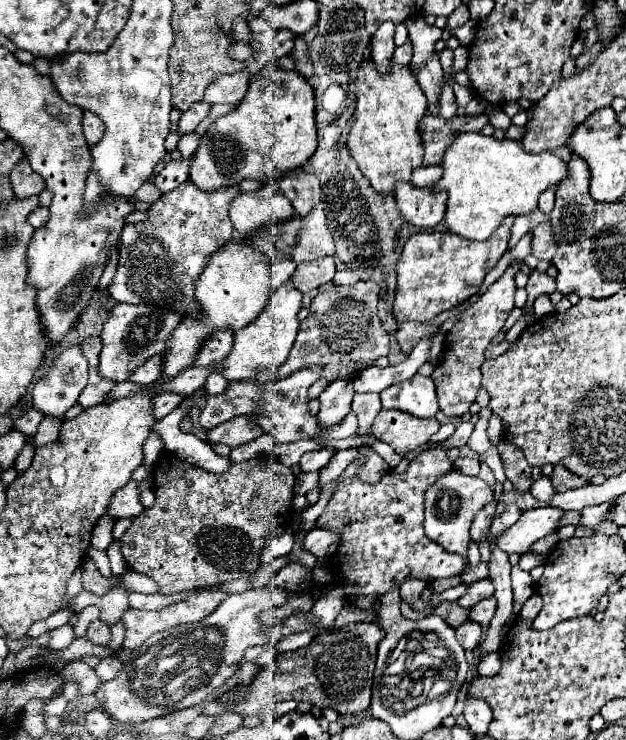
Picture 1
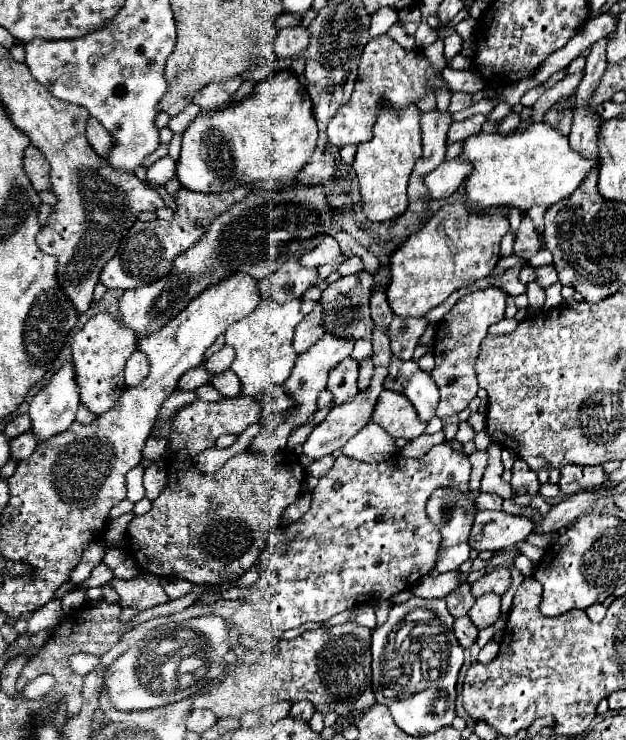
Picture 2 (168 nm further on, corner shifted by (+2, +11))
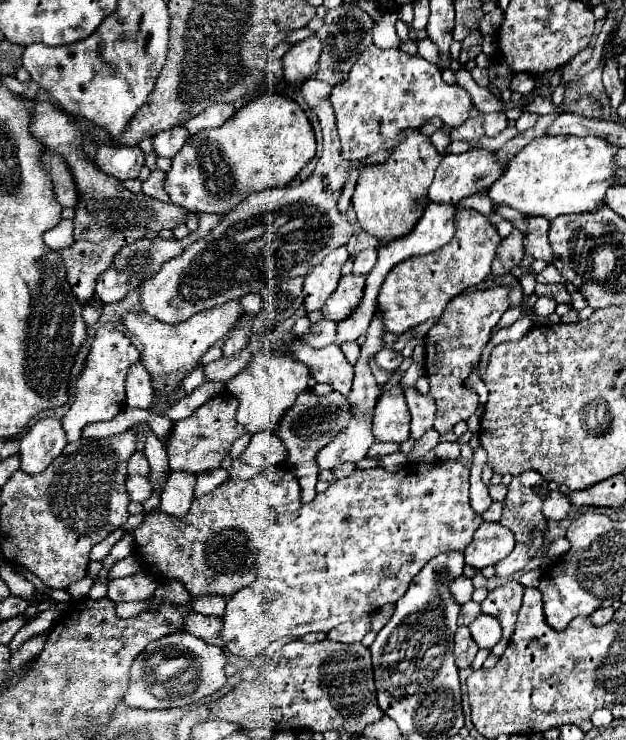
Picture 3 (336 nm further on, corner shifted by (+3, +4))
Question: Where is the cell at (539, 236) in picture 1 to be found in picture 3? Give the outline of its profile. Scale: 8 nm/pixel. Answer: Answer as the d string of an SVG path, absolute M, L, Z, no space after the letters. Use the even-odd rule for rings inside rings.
M514 229L506 239L502 239L500 247L496 249L492 273L494 275L510 273L516 265L520 265L522 257L524 257L524 235L518 229Z

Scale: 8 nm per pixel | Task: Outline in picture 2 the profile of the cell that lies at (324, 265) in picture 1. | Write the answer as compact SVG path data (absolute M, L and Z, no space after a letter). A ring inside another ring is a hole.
M297 260L285 262L271 278L271 298L279 302L287 302L289 294L293 298L303 296L303 292L315 282L317 270L315 268L305 268Z

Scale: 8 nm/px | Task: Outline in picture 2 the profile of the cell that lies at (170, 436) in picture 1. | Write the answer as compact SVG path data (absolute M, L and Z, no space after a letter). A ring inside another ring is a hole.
M225 344L219 352L215 352L211 358L207 358L207 360L205 360L205 366L207 366L207 370L209 370L209 372L219 374L219 372L223 372L223 370L227 370L227 368L231 366L233 356L235 356L233 348L231 348L229 344Z

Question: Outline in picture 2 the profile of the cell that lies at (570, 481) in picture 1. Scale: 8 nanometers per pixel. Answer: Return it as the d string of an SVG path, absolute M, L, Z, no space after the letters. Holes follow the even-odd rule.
M563 466L559 488L563 494L577 494L581 490L593 490L605 484L607 474L603 466Z

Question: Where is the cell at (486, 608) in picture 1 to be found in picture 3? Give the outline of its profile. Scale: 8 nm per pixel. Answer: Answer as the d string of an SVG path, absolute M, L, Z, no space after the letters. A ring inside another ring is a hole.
M482 613L476 621L470 623L470 633L472 633L472 639L478 643L478 647L492 649L502 637L502 627L498 619Z

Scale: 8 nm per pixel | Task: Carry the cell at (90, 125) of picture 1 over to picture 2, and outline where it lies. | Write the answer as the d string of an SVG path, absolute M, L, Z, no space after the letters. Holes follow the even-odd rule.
M89 118L89 122L87 122L87 138L89 138L89 144L93 146L93 150L101 158L107 158L109 148L113 148L113 136L109 136L109 132L103 128L103 124L99 120Z

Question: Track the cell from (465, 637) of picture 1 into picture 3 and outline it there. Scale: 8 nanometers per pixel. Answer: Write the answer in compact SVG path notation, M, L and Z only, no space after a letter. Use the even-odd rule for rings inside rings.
M458 627L456 631L456 637L454 637L454 655L456 655L456 665L458 669L464 669L464 667L470 667L478 649L472 635L470 635L470 629L468 627Z

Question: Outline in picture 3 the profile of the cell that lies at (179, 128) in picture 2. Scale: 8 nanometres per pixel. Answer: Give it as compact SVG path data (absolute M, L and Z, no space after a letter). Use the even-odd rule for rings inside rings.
M184 125L172 127L172 131L160 131L154 137L154 151L162 157L174 157L182 145L186 143L186 139L190 137L188 129L184 129Z

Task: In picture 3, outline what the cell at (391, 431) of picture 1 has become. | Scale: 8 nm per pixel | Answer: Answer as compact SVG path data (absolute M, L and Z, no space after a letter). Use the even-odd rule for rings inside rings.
M400 385L378 397L372 431L376 441L404 443L410 439L410 415Z

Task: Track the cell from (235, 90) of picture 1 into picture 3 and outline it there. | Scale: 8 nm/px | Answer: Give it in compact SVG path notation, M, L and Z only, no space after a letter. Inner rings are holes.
M214 103L212 107L206 107L202 113L198 113L196 117L188 119L184 123L184 127L190 133L196 133L200 129L210 129L210 127L220 127L222 123L226 123L230 117L234 115L234 105L232 103Z

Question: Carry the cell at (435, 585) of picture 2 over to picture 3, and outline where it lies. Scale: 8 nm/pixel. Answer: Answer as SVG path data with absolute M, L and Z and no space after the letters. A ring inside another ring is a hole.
M460 575L460 577L456 577L456 579L448 585L448 591L450 591L452 599L454 599L456 603L462 605L462 603L466 603L466 601L472 599L472 591L474 591L474 587L472 587L472 581L470 581L468 577Z

